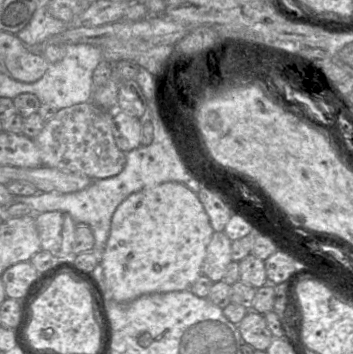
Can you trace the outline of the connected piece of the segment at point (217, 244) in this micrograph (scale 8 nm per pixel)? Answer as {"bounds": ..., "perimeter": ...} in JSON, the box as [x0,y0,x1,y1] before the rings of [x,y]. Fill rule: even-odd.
{"bounds":[202,232,232,282],"perimeter":[[[214,232],[207,246],[206,257],[202,266],[205,274],[213,282],[221,281],[231,259],[232,241],[222,232]]]}

